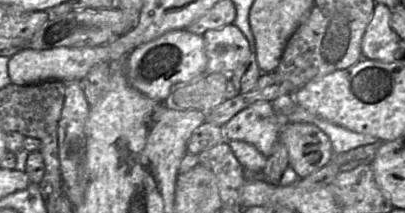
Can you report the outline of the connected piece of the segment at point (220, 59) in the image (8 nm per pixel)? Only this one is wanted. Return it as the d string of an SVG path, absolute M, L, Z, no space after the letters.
M233 23L203 35L207 66L204 75L233 74L251 55L247 38Z

